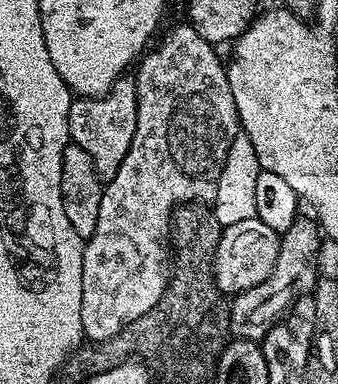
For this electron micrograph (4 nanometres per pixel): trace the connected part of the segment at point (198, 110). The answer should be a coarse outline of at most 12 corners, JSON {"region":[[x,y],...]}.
{"region":[[174,28],[84,244],[84,339],[158,305],[172,212],[242,131],[217,48]]}

